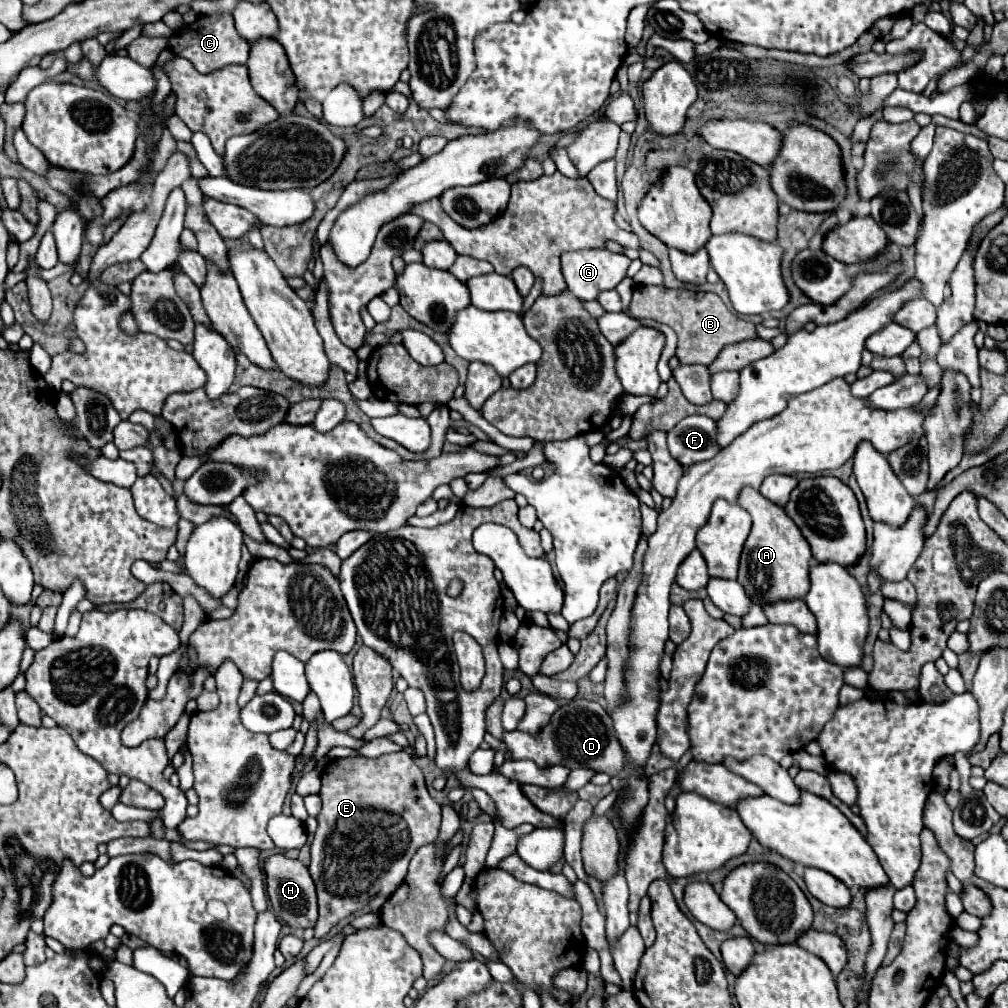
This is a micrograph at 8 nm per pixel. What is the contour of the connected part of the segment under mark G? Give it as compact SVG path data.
M608 249L562 253L562 273L570 291L582 301L594 301L598 293L614 289L628 271L630 259Z

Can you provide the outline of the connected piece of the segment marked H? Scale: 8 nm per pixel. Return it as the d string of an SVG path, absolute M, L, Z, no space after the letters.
M276 853L264 861L264 871L266 871L268 897L276 917L286 925L290 925L292 929L314 927L318 921L318 903L316 903L316 885L310 877L308 867L300 859L290 859L282 853Z

